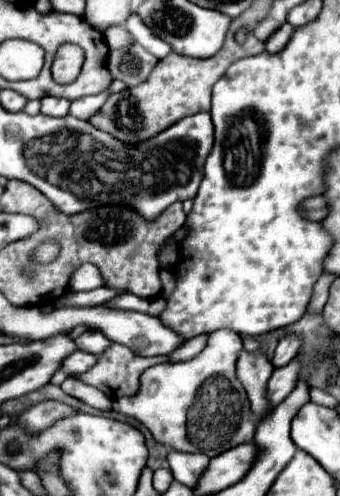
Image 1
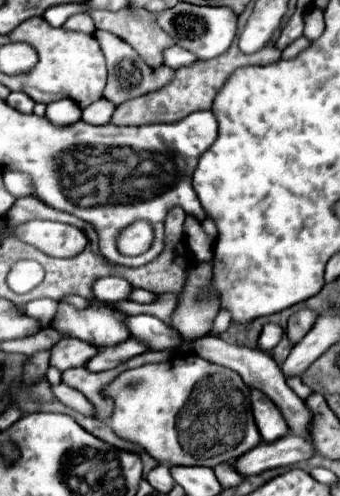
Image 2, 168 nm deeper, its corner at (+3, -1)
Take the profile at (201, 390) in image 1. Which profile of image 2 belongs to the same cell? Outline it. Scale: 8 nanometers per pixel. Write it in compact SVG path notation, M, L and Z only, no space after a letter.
M194 353L166 361L156 365L142 365L130 371L124 371L114 383L102 390L104 397L114 399L114 411L108 419L108 425L114 427L114 433L122 439L138 443L144 447L154 459L170 465L204 465L218 467L220 463L228 463L238 455L254 449L262 439L258 427L254 423L250 411L250 389L234 371L228 367L210 363Z

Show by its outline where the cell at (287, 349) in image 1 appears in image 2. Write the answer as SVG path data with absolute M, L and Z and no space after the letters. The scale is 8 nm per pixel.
M300 309L298 313L294 313L288 321L288 327L286 327L286 337L290 343L298 343L302 341L302 337L312 329L316 321L316 315L314 311L308 311L308 309Z

